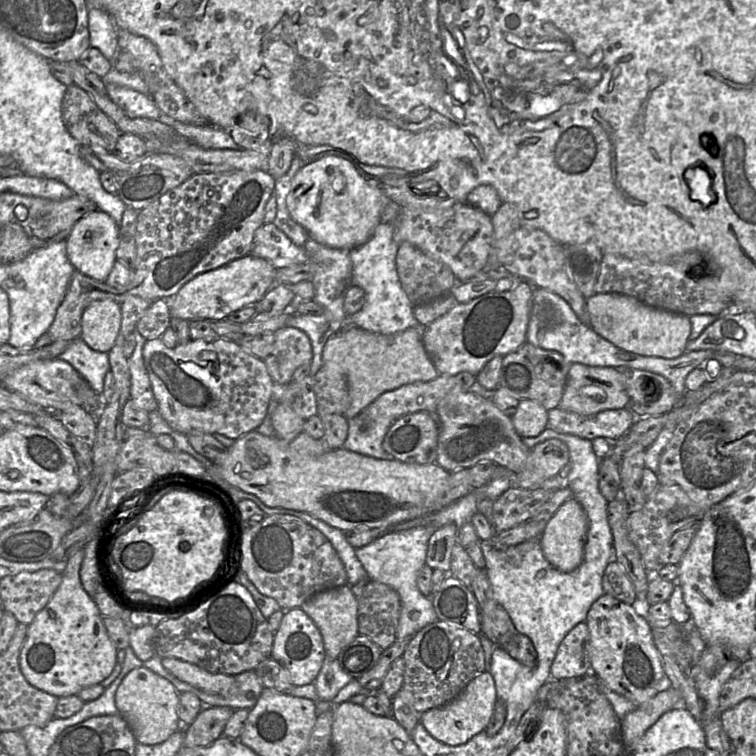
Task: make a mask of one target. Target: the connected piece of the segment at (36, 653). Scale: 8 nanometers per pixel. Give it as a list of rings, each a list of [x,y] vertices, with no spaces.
[[[80,549],[67,559],[62,582],[48,604],[28,625],[20,654],[20,669],[25,679],[58,698],[78,695],[82,689],[100,684],[112,673],[117,662],[118,648],[108,635],[96,602],[80,581],[83,558],[84,549]]]

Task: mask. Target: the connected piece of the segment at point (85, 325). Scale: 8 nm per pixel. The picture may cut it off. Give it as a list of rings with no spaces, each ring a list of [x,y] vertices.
[[[94,301],[83,312],[80,338],[94,351],[108,353],[115,344],[121,320],[120,303]]]

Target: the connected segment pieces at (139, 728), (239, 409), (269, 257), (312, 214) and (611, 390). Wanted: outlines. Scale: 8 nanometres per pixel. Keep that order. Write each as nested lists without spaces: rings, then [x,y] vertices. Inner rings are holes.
[[[146,667],[132,669],[122,680],[115,694],[115,704],[128,722],[137,743],[159,744],[181,729],[179,719],[179,692],[166,678]]]
[[[219,337],[211,343],[191,340],[174,348],[166,347],[161,339],[146,340],[143,361],[158,404],[157,411],[174,431],[185,435],[191,432],[222,434],[236,440],[255,431],[263,423],[269,414],[274,386],[263,360],[248,353],[236,342]]]
[[[263,223],[257,229],[249,254],[267,260],[276,269],[308,262],[304,248],[294,244],[274,223]]]
[[[336,155],[323,156],[304,164],[292,179],[290,190],[286,198],[286,203],[291,218],[304,227],[313,240],[330,248],[346,250],[352,250],[356,247],[359,247],[370,239],[376,226],[381,223],[381,215],[385,206],[387,205],[387,202],[388,198],[385,195],[378,179],[364,175],[352,161]]]
[[[572,363],[561,402],[557,408],[590,416],[602,411],[628,407],[628,395],[625,390],[621,370],[614,367],[588,366]]]

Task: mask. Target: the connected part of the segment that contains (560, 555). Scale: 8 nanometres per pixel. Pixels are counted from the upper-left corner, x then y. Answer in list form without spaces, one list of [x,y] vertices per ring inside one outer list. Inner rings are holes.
[[[570,498],[554,514],[541,536],[544,556],[553,567],[568,573],[582,563],[588,528],[586,511]]]

